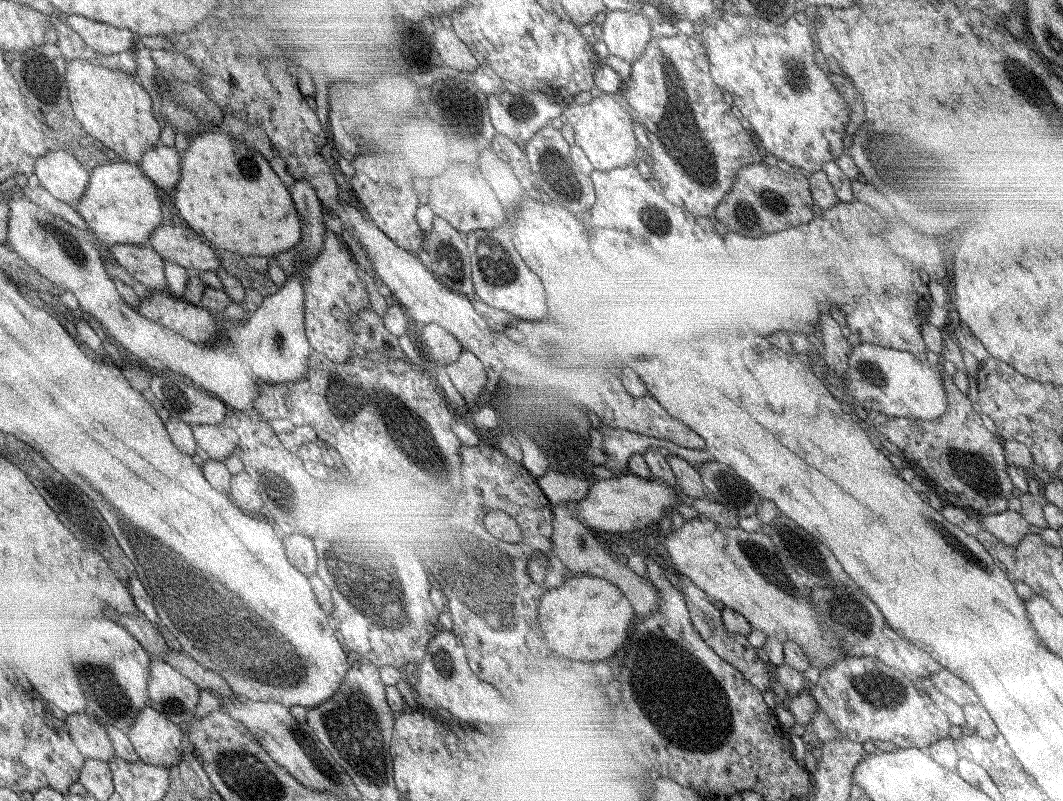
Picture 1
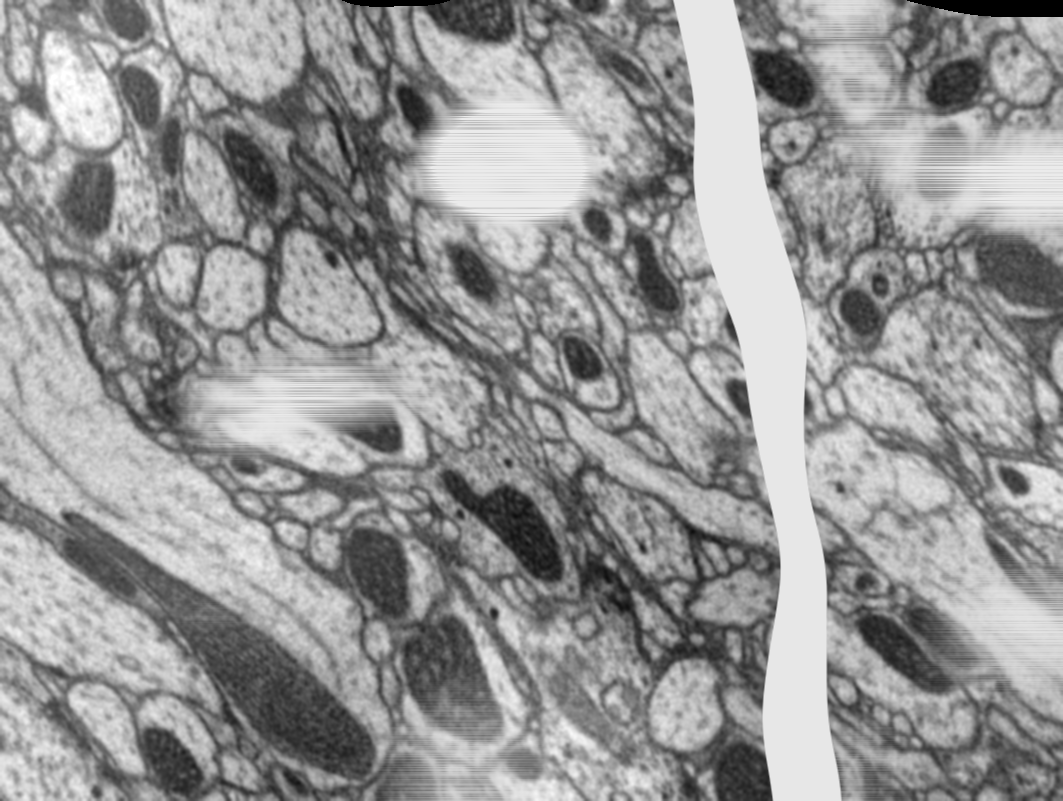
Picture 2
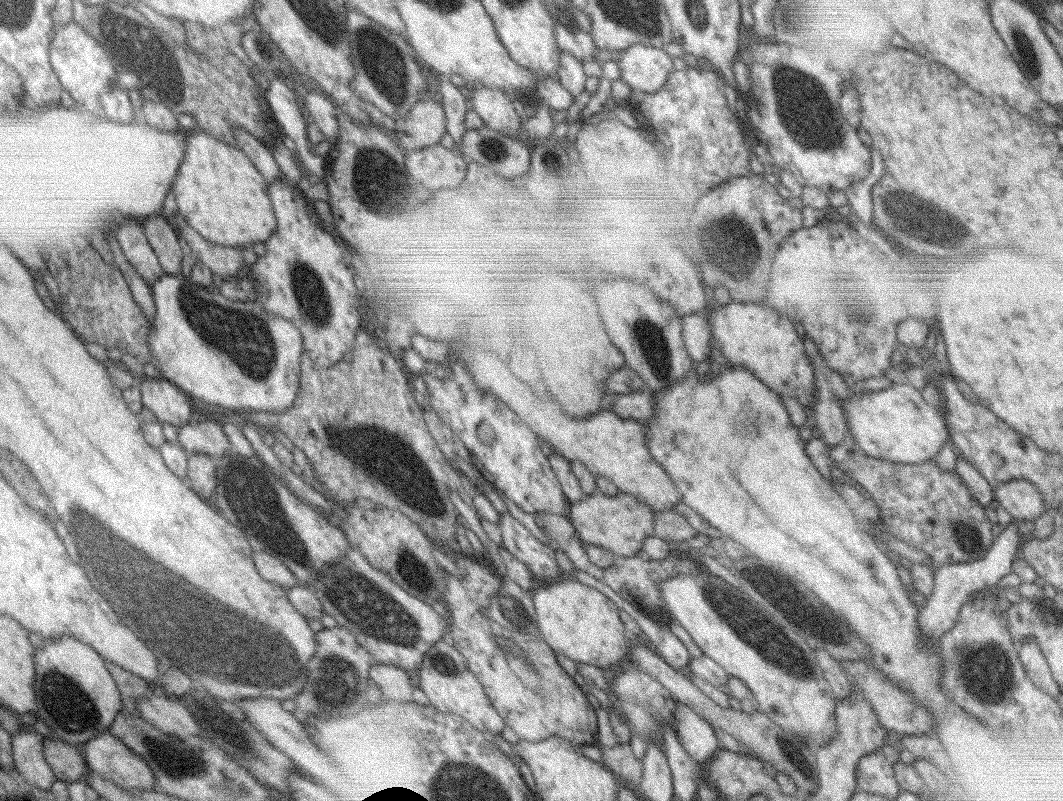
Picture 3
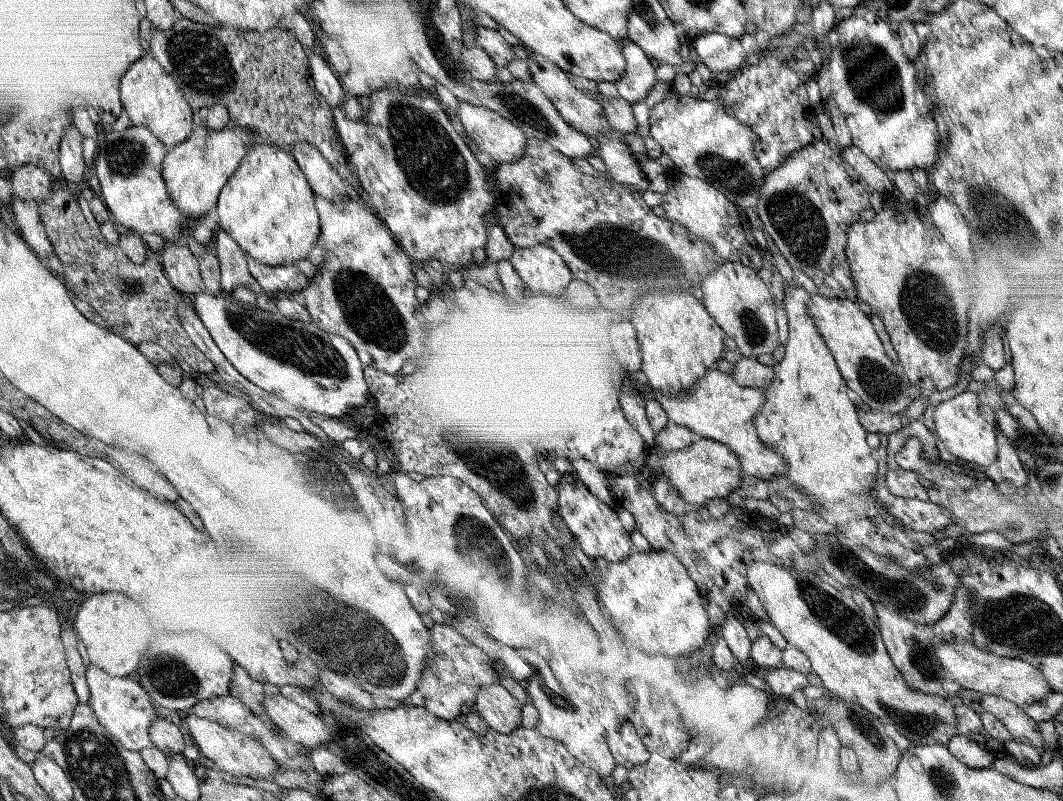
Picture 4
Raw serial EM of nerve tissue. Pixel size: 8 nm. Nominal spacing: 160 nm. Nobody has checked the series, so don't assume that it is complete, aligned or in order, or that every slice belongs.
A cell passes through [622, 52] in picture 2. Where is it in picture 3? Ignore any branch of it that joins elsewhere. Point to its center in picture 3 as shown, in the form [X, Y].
[574, 30]

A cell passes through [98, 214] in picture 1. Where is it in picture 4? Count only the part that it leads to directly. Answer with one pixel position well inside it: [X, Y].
[197, 171]

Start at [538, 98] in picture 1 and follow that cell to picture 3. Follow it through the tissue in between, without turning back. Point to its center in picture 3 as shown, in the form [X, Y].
[504, 154]

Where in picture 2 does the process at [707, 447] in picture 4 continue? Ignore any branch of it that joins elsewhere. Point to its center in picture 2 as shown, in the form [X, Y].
[741, 600]

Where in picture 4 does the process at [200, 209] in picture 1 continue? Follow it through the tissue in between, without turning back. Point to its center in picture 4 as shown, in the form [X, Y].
[266, 204]

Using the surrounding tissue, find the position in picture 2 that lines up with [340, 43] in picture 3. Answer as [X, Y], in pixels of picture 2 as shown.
[393, 98]

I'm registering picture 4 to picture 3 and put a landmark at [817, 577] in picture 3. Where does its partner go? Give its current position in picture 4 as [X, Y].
[865, 543]

